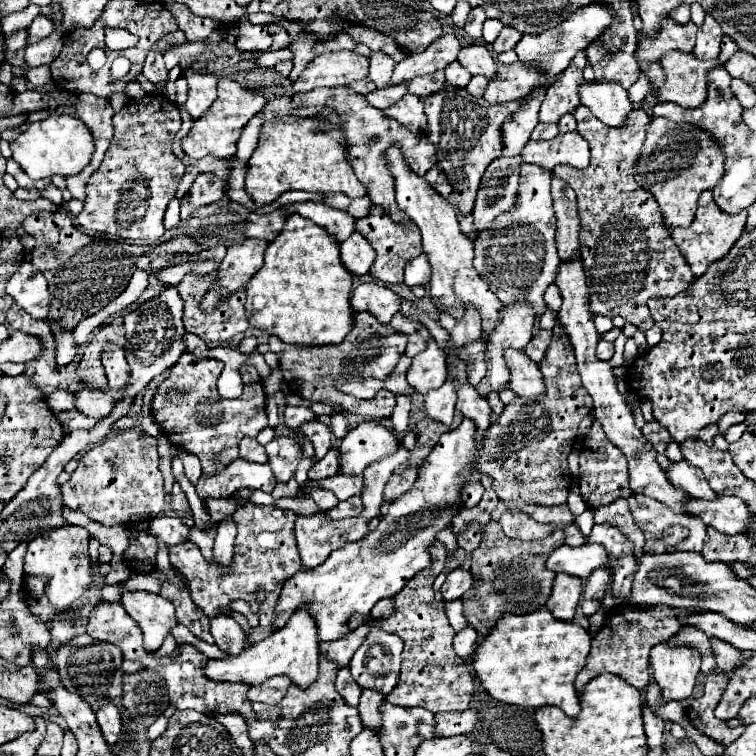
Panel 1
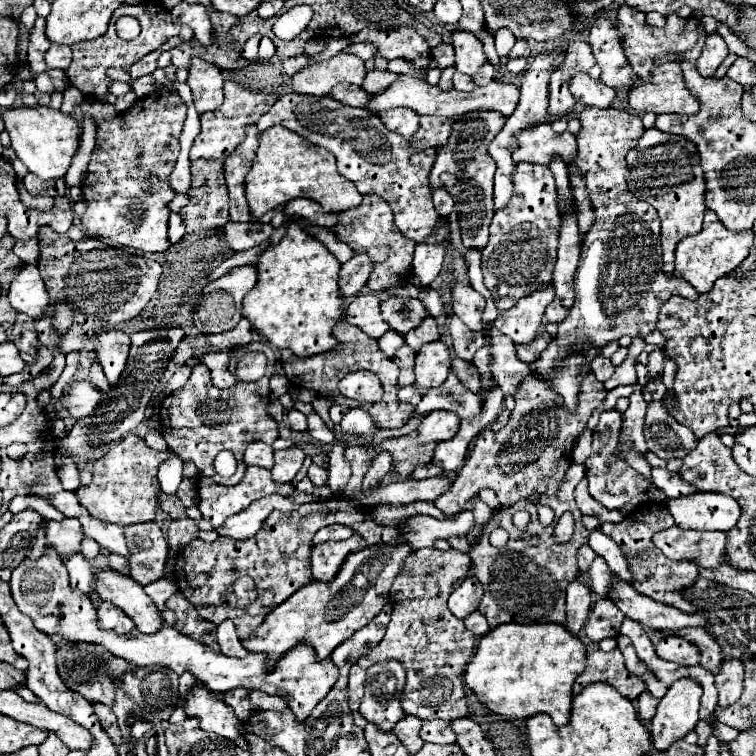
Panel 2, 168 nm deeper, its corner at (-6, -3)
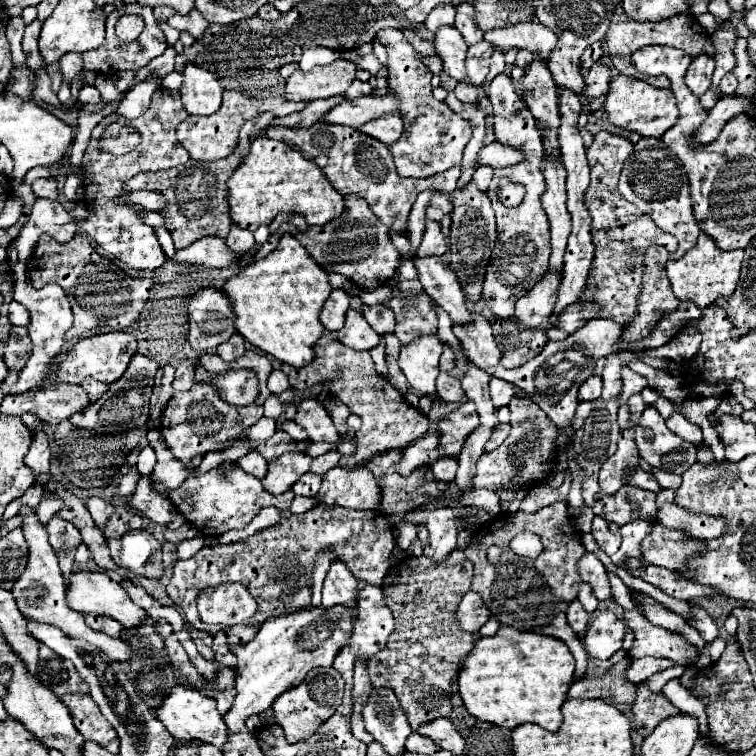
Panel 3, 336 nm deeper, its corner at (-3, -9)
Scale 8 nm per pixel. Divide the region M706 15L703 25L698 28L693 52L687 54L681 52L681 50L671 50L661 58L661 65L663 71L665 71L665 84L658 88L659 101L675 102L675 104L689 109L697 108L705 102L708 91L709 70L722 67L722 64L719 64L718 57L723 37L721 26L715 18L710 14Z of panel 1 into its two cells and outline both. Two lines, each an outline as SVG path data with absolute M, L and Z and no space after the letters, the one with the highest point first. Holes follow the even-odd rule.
M706 15L703 25L698 28L693 54L702 60L718 59L723 32L715 18Z
M671 50L661 58L665 84L658 88L661 102L675 102L684 108L697 108L707 98L709 70L722 67L718 59L702 60L697 55Z

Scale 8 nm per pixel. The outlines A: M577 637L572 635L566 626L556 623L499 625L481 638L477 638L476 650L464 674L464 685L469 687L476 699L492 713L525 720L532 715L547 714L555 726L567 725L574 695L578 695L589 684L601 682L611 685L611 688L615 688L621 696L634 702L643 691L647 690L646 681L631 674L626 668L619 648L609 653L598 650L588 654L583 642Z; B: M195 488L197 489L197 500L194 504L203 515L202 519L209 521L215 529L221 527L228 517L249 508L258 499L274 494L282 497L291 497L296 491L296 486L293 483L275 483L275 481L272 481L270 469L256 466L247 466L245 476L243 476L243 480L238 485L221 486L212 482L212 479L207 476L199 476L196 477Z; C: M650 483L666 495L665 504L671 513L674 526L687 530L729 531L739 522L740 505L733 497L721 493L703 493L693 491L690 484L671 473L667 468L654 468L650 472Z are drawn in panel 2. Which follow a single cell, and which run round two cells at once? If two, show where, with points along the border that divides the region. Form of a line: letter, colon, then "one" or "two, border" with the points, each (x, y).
A: two, border (587, 653), (583, 670), (572, 683), (571, 690), (574, 694)
B: one
C: two, border (693, 491), (681, 496), (666, 498)

